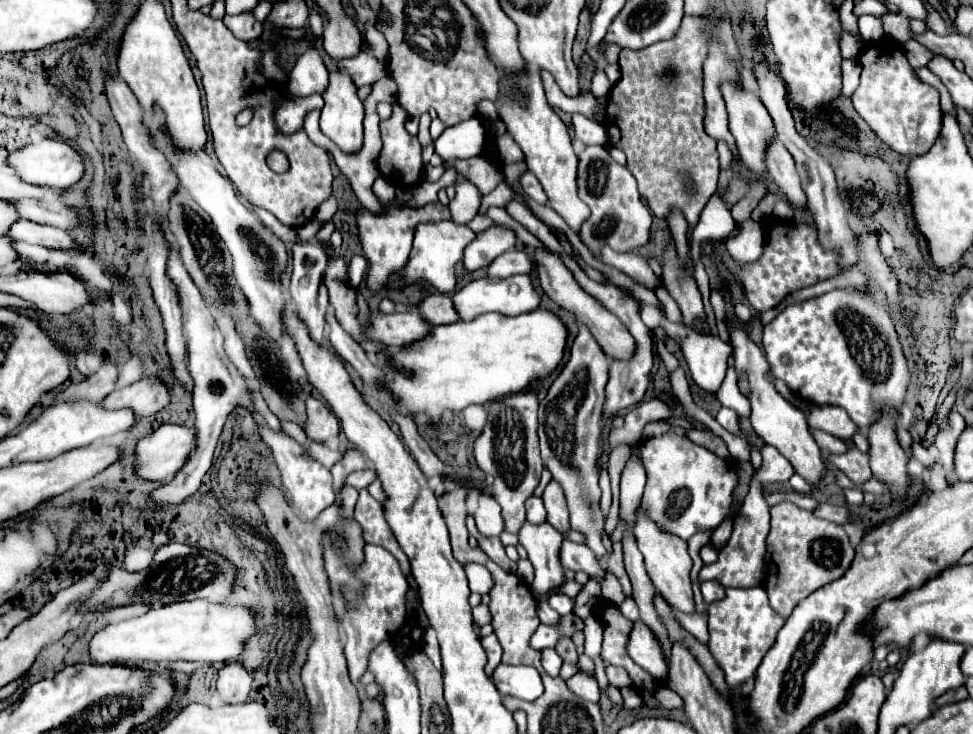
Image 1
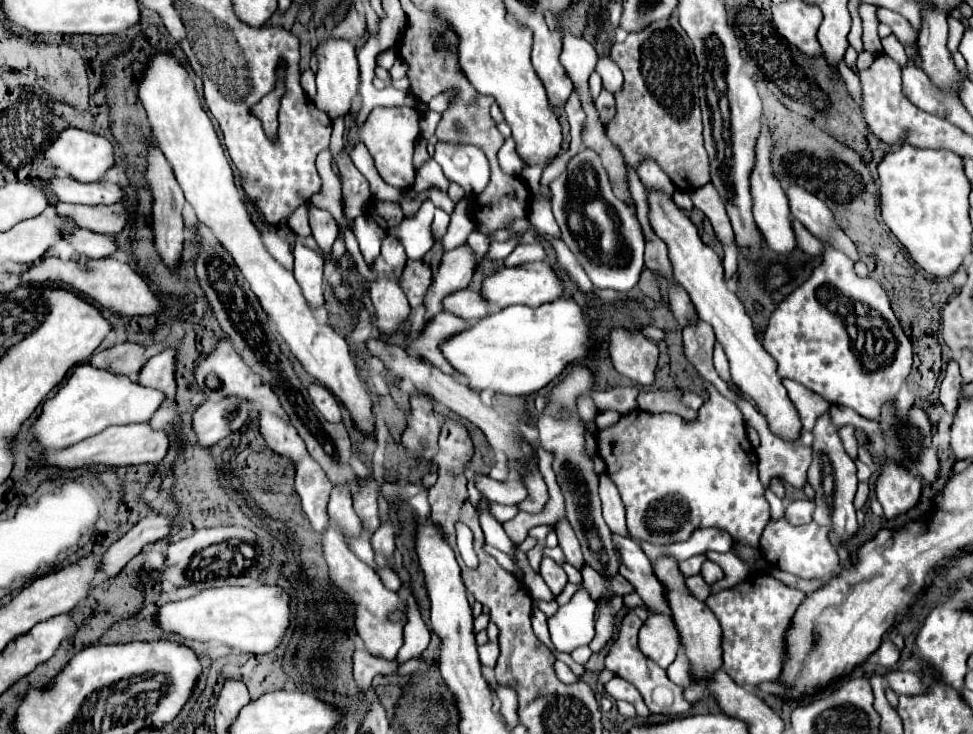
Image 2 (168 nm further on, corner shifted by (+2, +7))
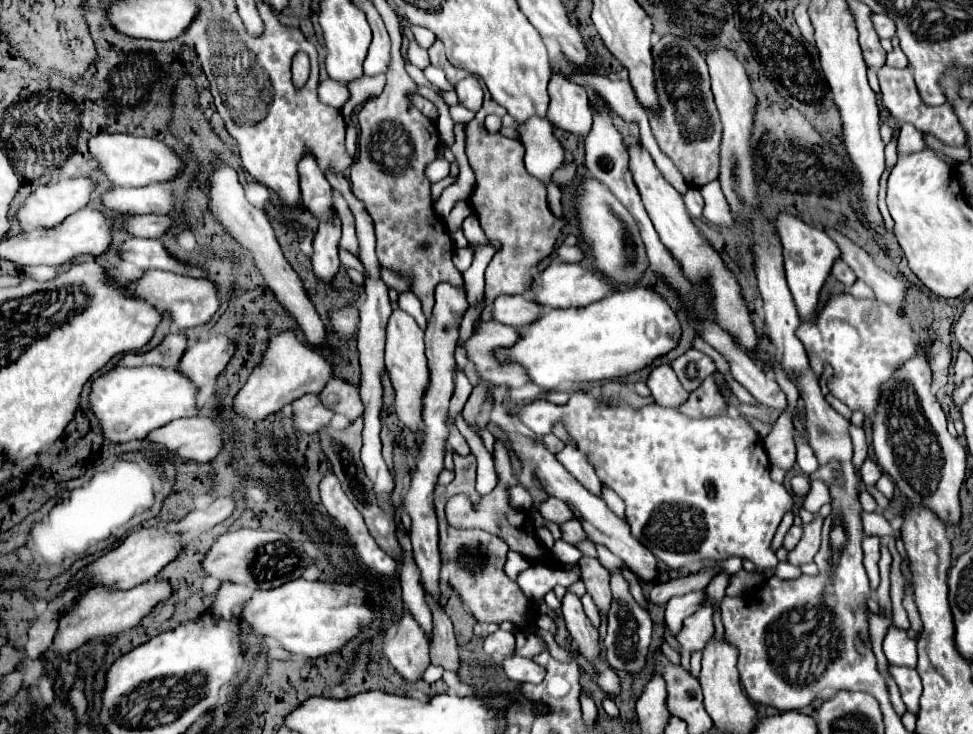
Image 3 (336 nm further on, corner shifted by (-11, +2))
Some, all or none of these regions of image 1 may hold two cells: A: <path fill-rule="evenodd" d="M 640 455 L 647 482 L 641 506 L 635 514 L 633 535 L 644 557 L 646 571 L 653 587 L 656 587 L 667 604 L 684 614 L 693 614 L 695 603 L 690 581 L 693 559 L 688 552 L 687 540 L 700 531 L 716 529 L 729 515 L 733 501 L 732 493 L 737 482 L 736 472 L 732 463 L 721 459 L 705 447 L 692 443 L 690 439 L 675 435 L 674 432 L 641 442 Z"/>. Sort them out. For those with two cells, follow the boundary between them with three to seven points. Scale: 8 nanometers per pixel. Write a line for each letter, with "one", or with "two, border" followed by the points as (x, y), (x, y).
A: two, border (640, 507), (661, 529), (686, 540)

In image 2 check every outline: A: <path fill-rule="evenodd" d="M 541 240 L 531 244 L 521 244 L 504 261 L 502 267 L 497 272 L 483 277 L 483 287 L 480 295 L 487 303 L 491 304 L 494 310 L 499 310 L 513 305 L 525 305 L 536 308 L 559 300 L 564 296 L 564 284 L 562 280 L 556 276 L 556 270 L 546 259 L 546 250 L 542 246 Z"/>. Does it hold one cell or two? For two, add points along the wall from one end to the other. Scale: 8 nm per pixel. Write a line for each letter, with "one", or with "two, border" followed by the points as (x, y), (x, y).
A: two, border (543, 261), (527, 261), (517, 265), (502, 266)

